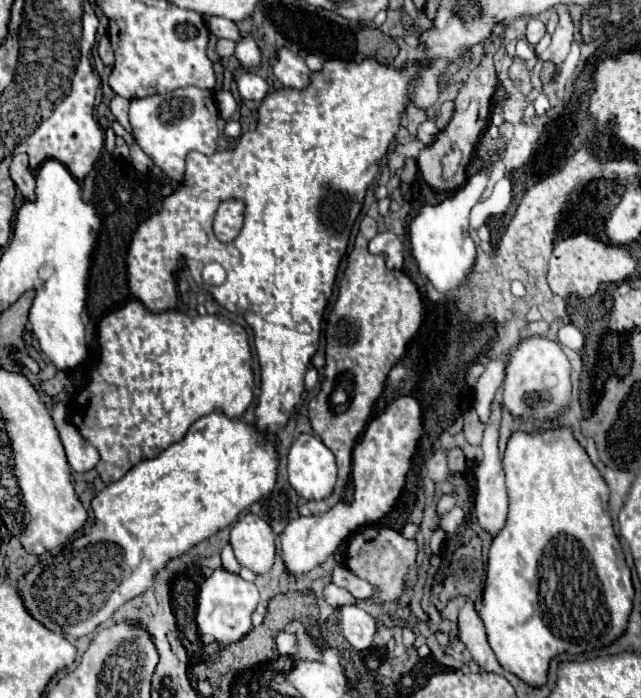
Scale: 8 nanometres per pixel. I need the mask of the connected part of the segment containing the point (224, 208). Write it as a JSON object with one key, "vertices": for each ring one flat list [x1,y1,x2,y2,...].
{"vertices":[[226,200,220,204,214,218,214,232,218,240,230,242,238,236,244,220,244,204,240,200]]}

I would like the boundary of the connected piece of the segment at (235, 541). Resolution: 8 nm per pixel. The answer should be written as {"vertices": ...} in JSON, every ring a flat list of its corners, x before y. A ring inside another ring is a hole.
{"vertices":[[246,514,230,530,230,544,240,566,254,574,266,574,274,566,274,532,256,514]]}

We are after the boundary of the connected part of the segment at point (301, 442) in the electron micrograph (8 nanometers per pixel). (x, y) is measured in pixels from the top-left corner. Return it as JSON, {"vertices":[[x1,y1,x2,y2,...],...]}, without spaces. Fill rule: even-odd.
{"vertices":[[300,434,288,450,288,480,298,496,324,500,336,484,336,458,314,434]]}

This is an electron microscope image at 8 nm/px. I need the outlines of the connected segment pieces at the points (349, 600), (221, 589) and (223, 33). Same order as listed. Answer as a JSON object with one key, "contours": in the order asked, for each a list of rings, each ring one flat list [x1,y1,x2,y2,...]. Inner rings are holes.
{"contours":[[[328,584,324,588,324,600,326,600,326,604,330,604,334,608,340,608,344,604,356,604,358,602,346,588,338,588,334,584]],[[214,570,200,586,196,624,202,640,216,640,220,644,232,644,240,640,252,628,250,614,258,604,258,590,252,582,242,580,238,574,226,570]],[[208,16,206,18,206,26,212,34,216,34,218,38,228,38,228,40,234,40,238,42,240,40,240,30,238,26,228,20,228,18,222,18,222,16]]]}

